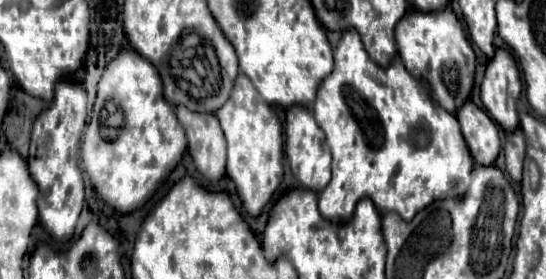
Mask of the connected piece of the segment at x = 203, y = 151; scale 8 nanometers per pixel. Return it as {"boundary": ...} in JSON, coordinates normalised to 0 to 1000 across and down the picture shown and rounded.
{"boundary":[[[341,376],[322,384],[344,491],[344,541],[359,606],[381,642],[399,649],[414,613],[414,505],[392,405],[348,398]]]}

